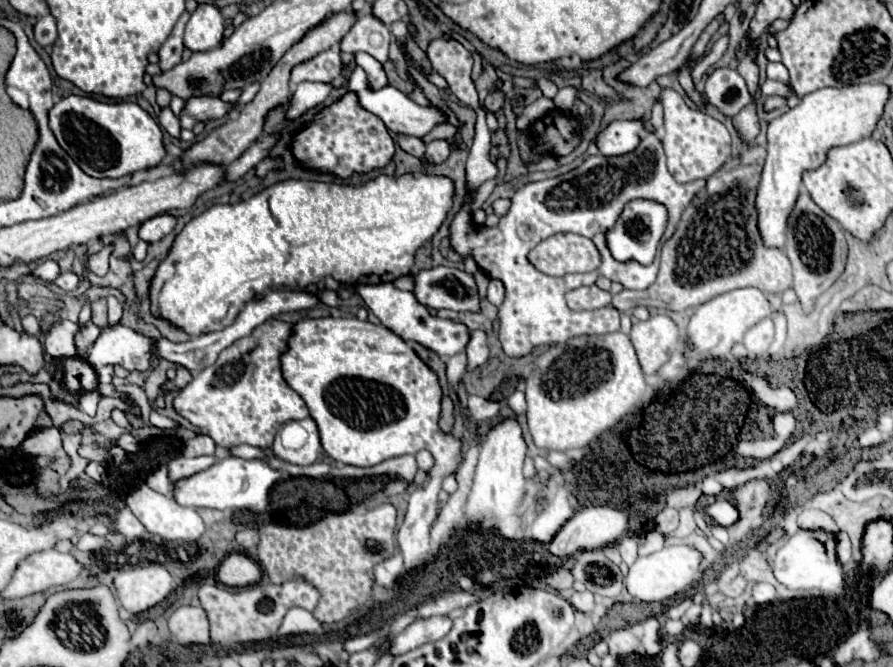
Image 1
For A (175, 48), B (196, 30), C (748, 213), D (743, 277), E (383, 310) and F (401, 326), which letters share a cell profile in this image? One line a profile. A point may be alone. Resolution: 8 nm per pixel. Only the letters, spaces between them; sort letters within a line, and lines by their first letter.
A
B
C D
E F

